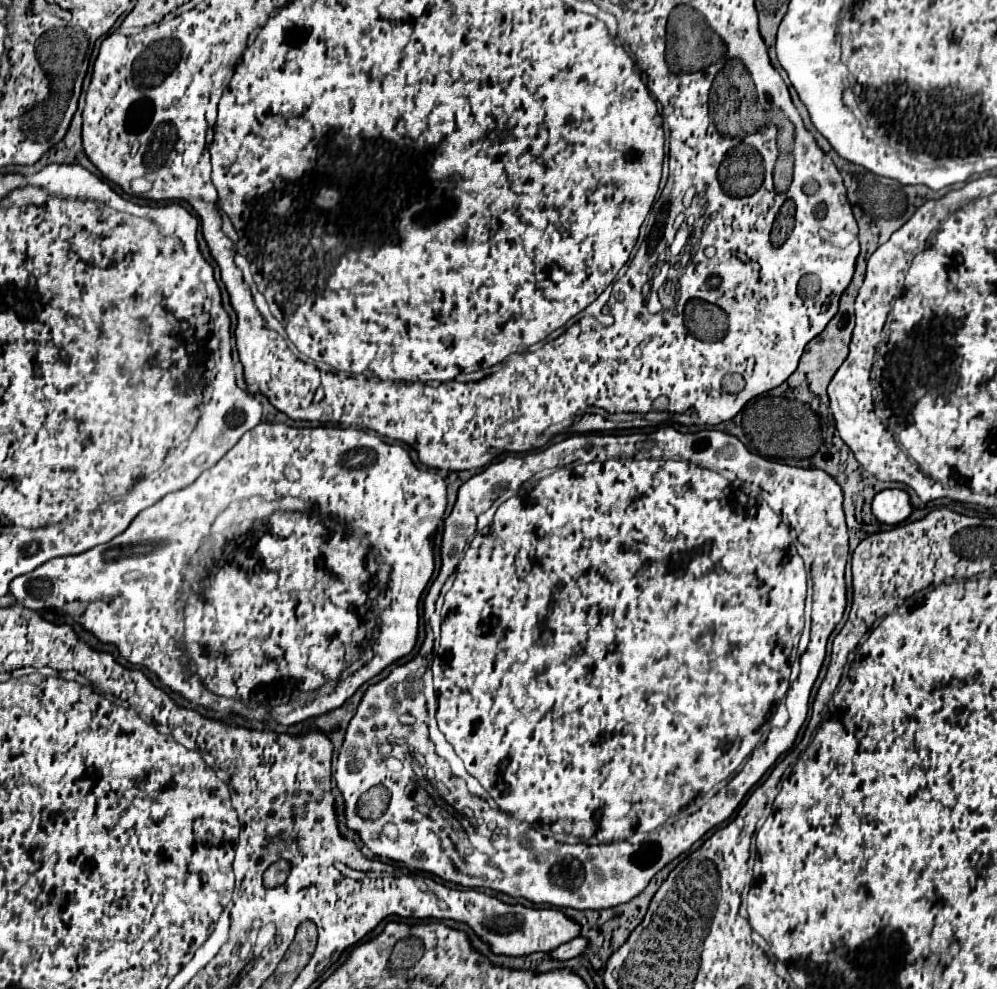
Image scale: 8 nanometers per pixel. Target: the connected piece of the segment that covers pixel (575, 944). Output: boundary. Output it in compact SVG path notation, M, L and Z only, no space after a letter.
M578 936L578 938L574 938L574 940L570 940L570 942L562 944L562 946L558 946L554 952L556 952L554 958L560 961L566 961L574 958L574 956L580 956L580 954L586 952L586 938Z

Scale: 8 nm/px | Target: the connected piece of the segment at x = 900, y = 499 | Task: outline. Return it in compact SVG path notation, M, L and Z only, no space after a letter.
M882 490L872 500L872 512L874 518L882 524L896 526L902 520L906 520L912 512L910 498L904 490Z

